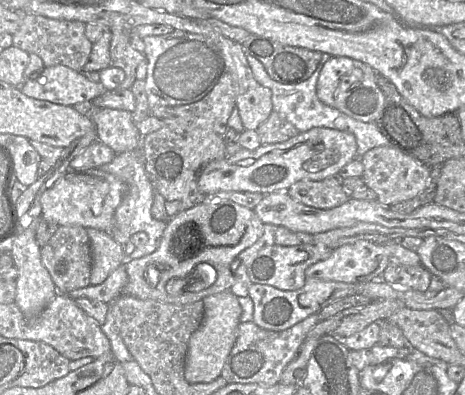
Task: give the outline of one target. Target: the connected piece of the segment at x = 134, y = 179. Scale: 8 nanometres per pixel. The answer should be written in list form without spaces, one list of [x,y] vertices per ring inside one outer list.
[[[143,149],[116,154],[110,163],[101,166],[100,169],[115,176],[124,185],[124,197],[114,213],[114,227],[111,230],[111,236],[119,244],[124,244],[133,234],[145,232],[148,235],[147,243],[143,247],[137,247],[128,256],[128,260],[138,259],[153,253],[160,243],[167,221],[156,220],[152,217],[153,188],[145,169]]]

